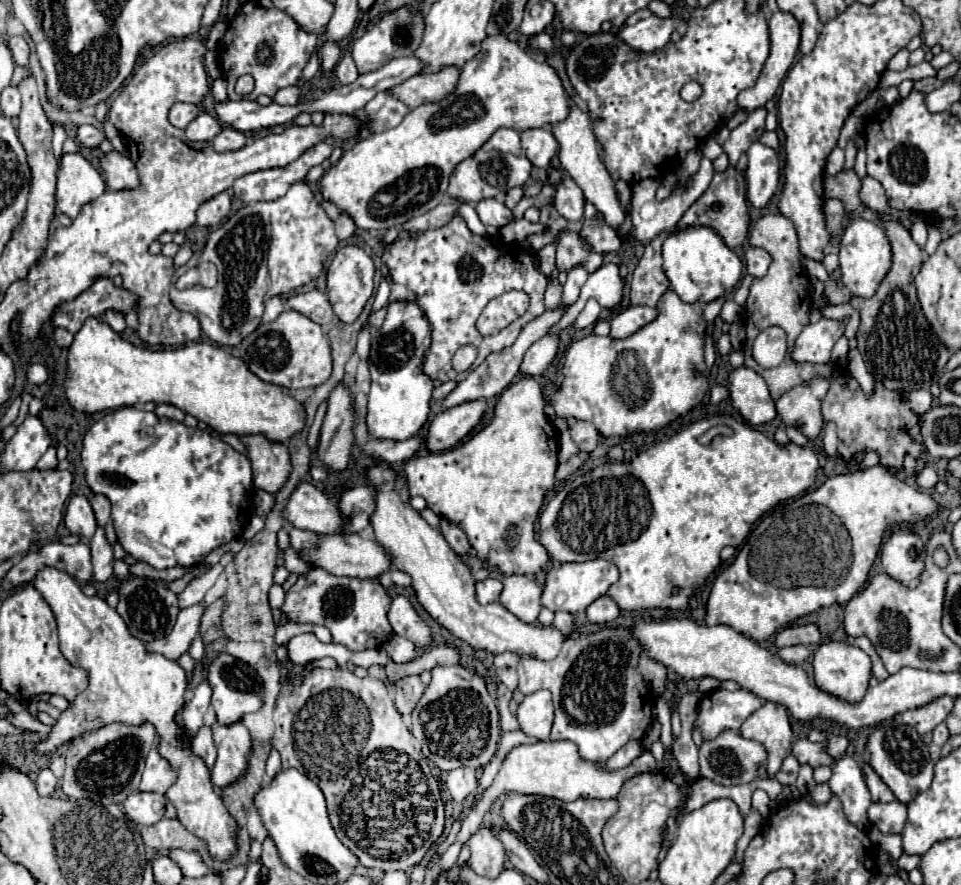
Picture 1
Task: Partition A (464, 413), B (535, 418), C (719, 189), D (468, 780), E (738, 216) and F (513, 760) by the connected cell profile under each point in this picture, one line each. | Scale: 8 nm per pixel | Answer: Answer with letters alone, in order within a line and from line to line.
A
B
C E
D
F

